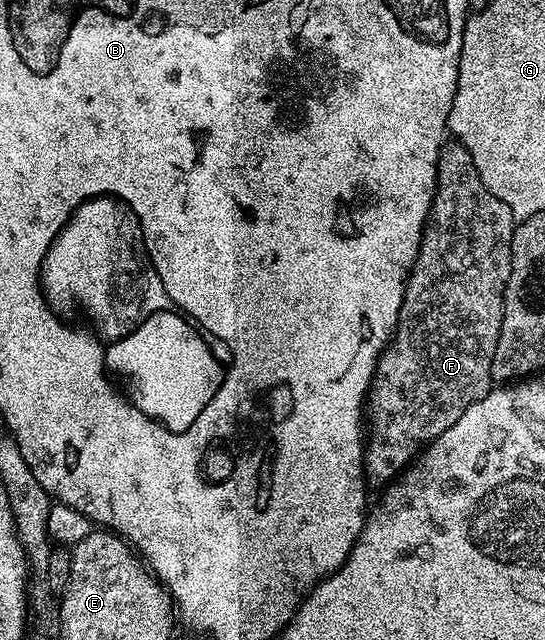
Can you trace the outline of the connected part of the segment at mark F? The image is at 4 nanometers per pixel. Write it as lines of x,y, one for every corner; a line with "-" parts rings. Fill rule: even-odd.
458,144
444,145
439,152
439,163
437,164
437,184
435,185
435,199
431,205
431,211
427,217
427,225
423,227
423,239
419,245
419,259
412,266
407,276
407,284
403,287
403,303
399,313
399,323
395,325
395,333
391,335
387,349
380,356
375,365
375,378
371,382
371,389
367,391
365,403
365,418
369,423
369,433
365,438
365,449
363,452
363,473
368,483
386,487
395,481
400,474
404,473
414,463
415,459
449,428
449,424
457,424
461,420
465,408
477,404
493,388
491,380
491,365
493,364
493,352
497,348
497,336
501,332
501,320
503,319
503,301
505,300
505,288
509,284
509,272
511,271
511,241
517,220
509,208
509,204
501,204
489,188
477,176
477,168
473,164
473,156
463,146

